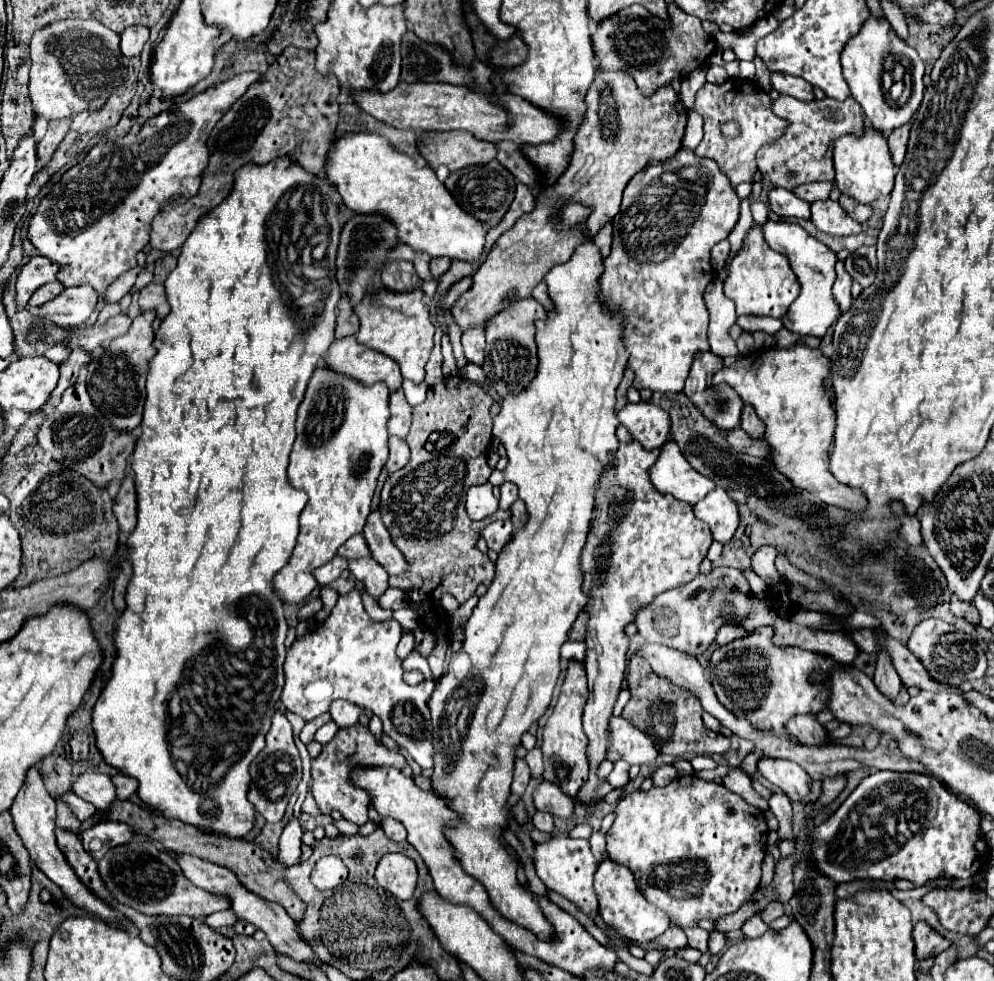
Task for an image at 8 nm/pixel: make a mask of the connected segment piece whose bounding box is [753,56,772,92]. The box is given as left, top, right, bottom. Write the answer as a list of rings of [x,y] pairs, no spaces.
[[[755,56],[753,62],[756,66],[755,81],[757,82],[757,85],[764,91],[769,92],[772,89],[770,85],[769,69],[765,66],[761,58],[758,56]]]

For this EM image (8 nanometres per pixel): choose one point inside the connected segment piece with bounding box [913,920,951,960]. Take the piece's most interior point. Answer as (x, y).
(927, 941)

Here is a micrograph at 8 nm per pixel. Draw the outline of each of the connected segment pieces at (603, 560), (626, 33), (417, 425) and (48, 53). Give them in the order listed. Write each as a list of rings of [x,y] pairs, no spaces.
[[[635,440],[619,446],[619,452],[615,452],[615,468],[603,476],[603,488],[599,488],[595,506],[595,524],[591,524],[591,536],[583,550],[583,590],[589,592],[591,598],[585,608],[591,618],[585,640],[589,700],[583,714],[591,770],[587,784],[579,792],[579,800],[585,804],[593,804],[613,790],[597,778],[597,768],[607,756],[607,720],[611,718],[613,704],[625,680],[625,654],[629,650],[625,626],[631,624],[635,614],[649,606],[657,594],[693,580],[713,542],[711,530],[701,520],[695,520],[691,506],[673,496],[659,496],[659,492],[651,488],[647,472],[657,456],[659,450],[647,452]]]
[[[669,4],[669,18],[671,22],[663,22],[657,16],[651,16],[643,6],[629,6],[623,12],[611,16],[597,26],[593,34],[595,54],[603,68],[611,70],[625,70],[629,72],[643,94],[649,96],[657,86],[669,84],[673,78],[685,78],[695,68],[703,66],[707,58],[715,52],[717,44],[715,38],[701,28],[701,20],[695,16],[685,14],[679,6]]]
[[[451,376],[431,386],[425,402],[413,408],[413,426],[407,436],[411,460],[399,472],[389,474],[381,490],[383,524],[391,534],[391,542],[409,562],[409,570],[403,576],[389,576],[389,586],[403,590],[421,608],[421,620],[435,636],[435,648],[427,658],[433,678],[443,674],[443,660],[451,642],[447,614],[439,606],[441,596],[437,594],[443,590],[465,602],[479,584],[489,586],[495,576],[495,564],[475,548],[487,524],[473,522],[465,512],[467,490],[475,484],[485,484],[493,472],[487,466],[487,442],[491,442],[489,408],[493,402],[487,388],[465,376]]]
[[[63,18],[39,28],[31,40],[31,62],[29,94],[35,118],[45,120],[101,108],[127,72],[127,58],[119,50],[119,34],[95,18]]]

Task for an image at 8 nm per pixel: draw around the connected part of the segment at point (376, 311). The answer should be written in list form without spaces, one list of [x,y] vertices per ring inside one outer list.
[[[381,286],[379,290],[363,296],[361,302],[353,304],[353,310],[361,322],[357,340],[397,360],[403,378],[421,382],[425,378],[425,364],[433,350],[433,334],[435,334],[435,328],[429,320],[429,306],[423,304],[423,290],[417,288],[413,292],[395,292]]]

